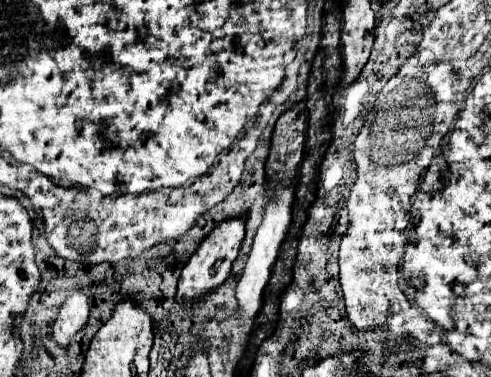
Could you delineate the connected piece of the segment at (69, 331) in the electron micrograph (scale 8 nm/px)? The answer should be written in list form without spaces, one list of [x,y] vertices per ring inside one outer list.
[[[75,289],[59,307],[59,317],[53,323],[53,339],[61,347],[67,347],[73,341],[73,335],[87,323],[87,317],[89,297],[81,289]]]

